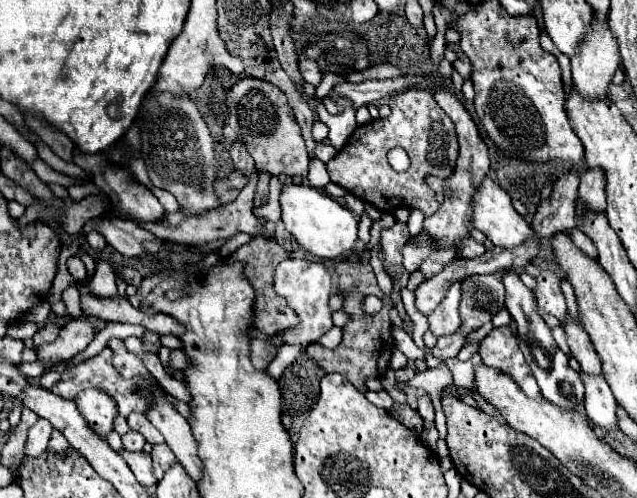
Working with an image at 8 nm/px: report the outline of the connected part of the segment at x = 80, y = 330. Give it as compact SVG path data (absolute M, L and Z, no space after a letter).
M87 316L75 318L61 328L59 338L55 342L49 342L47 346L41 346L37 350L39 360L43 360L49 366L55 366L57 362L65 362L73 358L77 352L85 350L93 338L95 338L95 328L91 320Z

